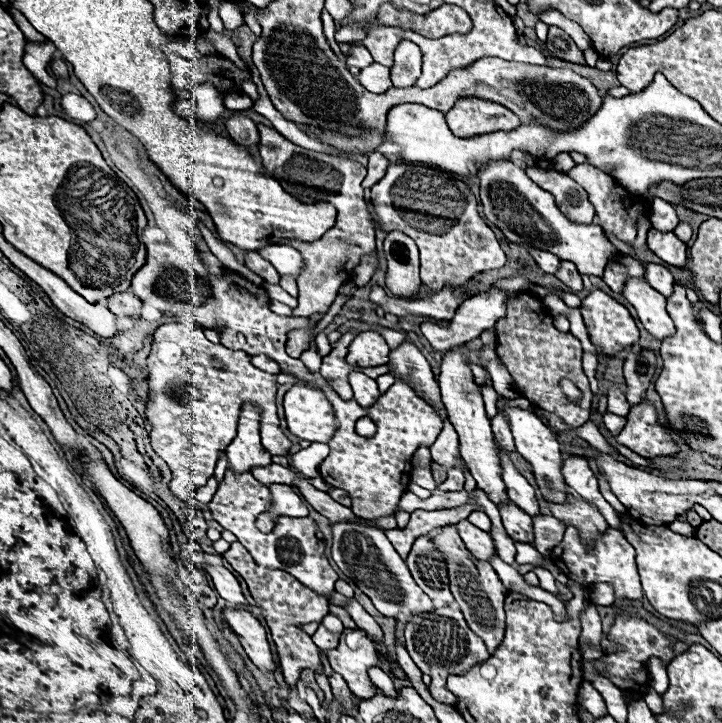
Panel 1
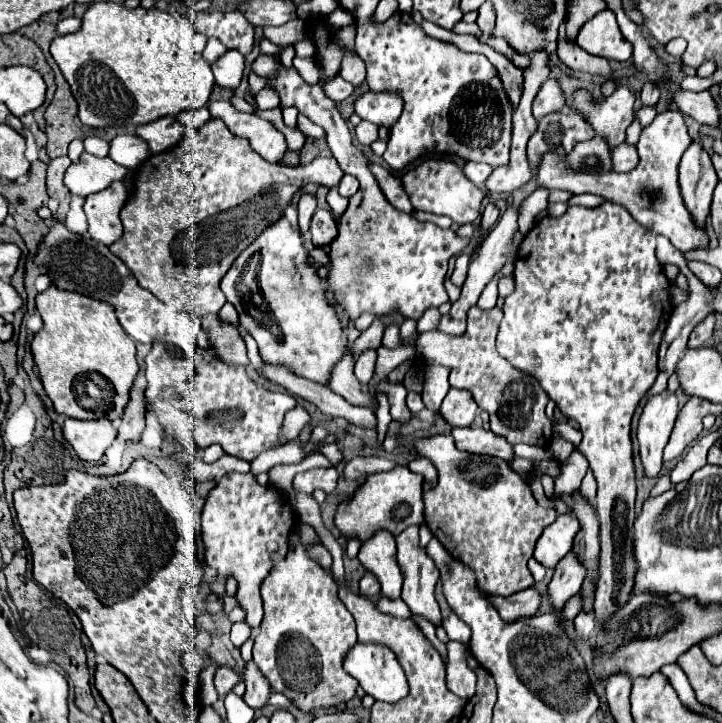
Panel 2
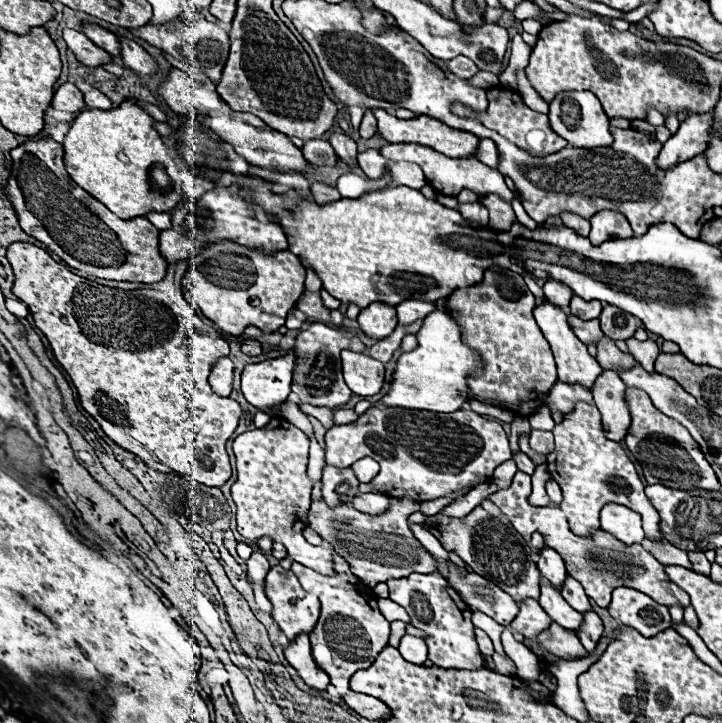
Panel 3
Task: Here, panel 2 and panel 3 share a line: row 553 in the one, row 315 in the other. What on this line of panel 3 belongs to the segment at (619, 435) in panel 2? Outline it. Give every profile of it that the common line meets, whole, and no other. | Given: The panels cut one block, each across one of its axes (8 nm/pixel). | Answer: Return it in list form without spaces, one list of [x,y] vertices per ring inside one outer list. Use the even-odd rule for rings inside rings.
[[[602,304],[602,314],[600,314],[600,324],[602,330],[608,338],[612,340],[628,340],[634,336],[636,328],[640,326],[640,320],[616,306]]]

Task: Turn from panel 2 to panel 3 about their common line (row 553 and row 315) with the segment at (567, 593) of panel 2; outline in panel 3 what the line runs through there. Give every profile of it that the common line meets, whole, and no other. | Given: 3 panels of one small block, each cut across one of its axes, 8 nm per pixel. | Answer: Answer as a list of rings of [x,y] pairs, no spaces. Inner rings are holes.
[[[568,314],[568,322],[574,330],[574,334],[584,342],[584,344],[598,344],[604,338],[604,332],[600,330],[600,322],[598,320],[580,320],[572,314]]]

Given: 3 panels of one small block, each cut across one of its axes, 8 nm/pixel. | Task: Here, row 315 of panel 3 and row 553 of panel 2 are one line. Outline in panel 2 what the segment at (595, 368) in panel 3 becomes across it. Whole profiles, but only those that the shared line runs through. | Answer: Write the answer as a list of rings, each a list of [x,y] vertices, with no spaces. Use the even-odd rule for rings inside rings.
[[[572,512],[560,514],[556,522],[546,526],[542,536],[538,538],[534,558],[542,560],[544,566],[554,568],[562,560],[562,556],[572,550],[572,540],[578,530],[580,524]]]

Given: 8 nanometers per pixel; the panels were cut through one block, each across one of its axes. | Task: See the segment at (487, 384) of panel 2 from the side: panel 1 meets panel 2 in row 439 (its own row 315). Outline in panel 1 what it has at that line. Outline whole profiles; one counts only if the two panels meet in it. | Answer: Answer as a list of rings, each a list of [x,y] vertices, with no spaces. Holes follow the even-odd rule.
[[[518,294],[506,300],[506,316],[496,322],[498,346],[496,354],[500,362],[508,368],[520,396],[528,398],[542,410],[554,412],[564,424],[578,428],[590,418],[592,390],[588,378],[582,370],[582,346],[572,334],[562,334],[552,324],[552,314],[546,310],[542,300],[532,294]],[[562,378],[572,380],[582,390],[580,404],[572,404],[560,390],[558,382]]]

